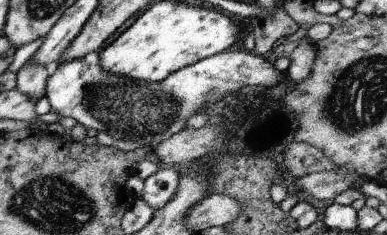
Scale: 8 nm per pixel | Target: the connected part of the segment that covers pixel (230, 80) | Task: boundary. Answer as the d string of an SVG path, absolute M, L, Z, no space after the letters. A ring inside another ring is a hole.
M251 49L246 52L231 50L185 66L161 82L143 82L101 70L98 52L91 52L51 69L43 96L49 102L51 112L61 118L72 118L85 129L104 132L113 140L133 141L144 150L152 150L161 144L161 140L167 140L183 130L190 116L209 113L208 106L235 94L241 87L275 86L283 74L271 63L271 56L257 55Z

